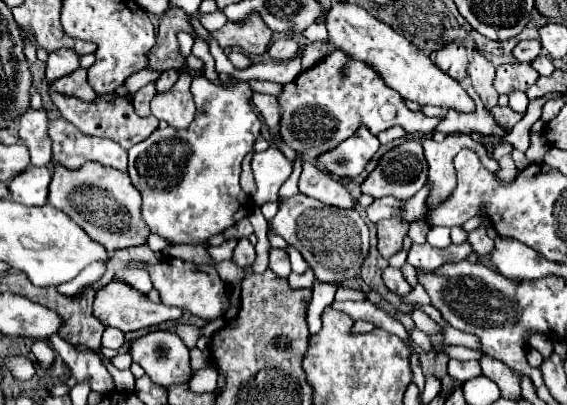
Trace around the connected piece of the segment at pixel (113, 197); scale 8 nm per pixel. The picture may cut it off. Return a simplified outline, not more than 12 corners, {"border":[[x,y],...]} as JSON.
{"border":[[96,161],[54,167],[48,203],[108,253],[144,245],[140,191]]}

